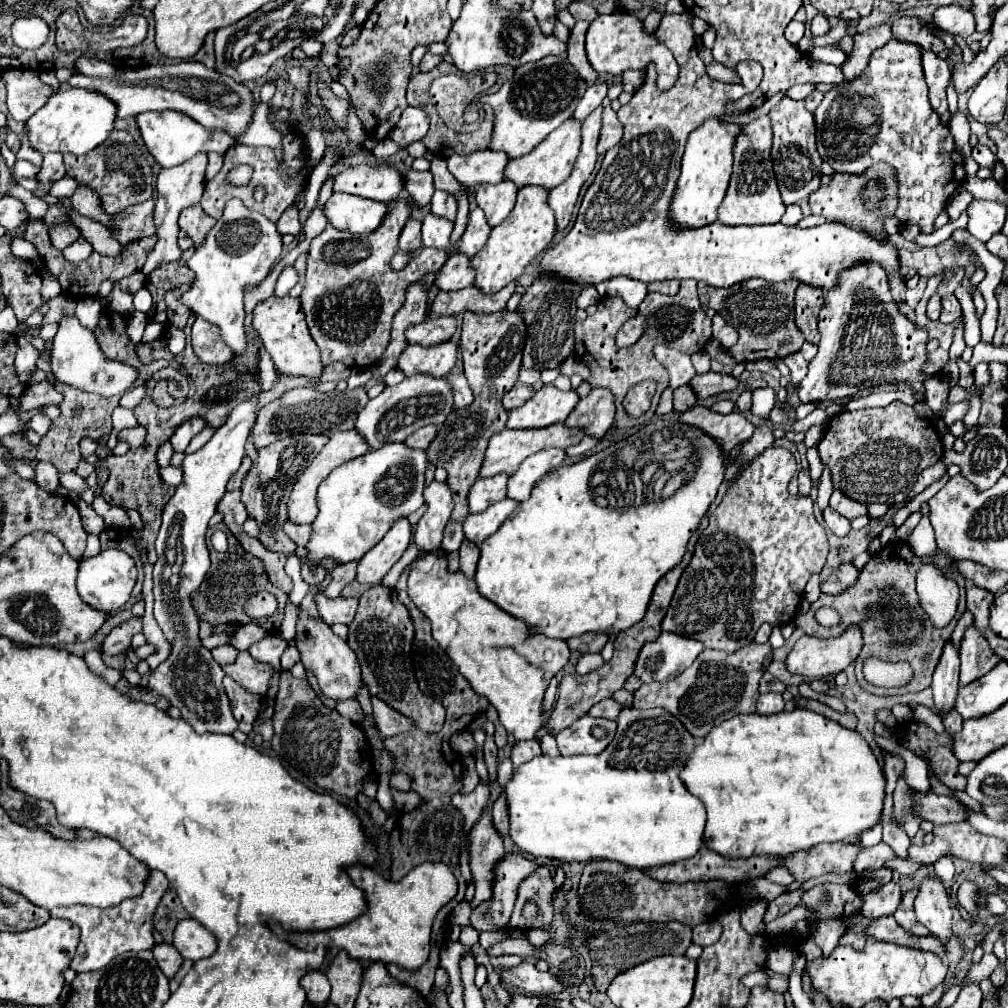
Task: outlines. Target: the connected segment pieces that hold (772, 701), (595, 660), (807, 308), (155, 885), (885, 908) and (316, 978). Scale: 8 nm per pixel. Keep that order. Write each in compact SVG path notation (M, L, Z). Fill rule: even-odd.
M762 693L756 703L756 713L758 715L770 715L770 713L780 713L784 709L784 699L780 693Z
M584 653L576 665L576 673L584 675L584 673L589 673L592 669L602 667L602 665L604 665L604 659L602 659L600 653Z
M798 285L796 289L796 327L804 333L808 343L818 343L818 313L824 305L824 291L818 287Z
M150 871L144 891L138 897L124 899L116 907L92 907L92 905L72 905L72 907L56 907L50 911L52 917L58 919L68 919L80 927L80 945L76 949L76 955L72 959L72 969L82 973L82 971L96 971L106 967L114 957L126 951L144 951L152 949L156 945L154 941L154 913L156 907L168 889L168 879L164 873Z
M890 881L886 885L878 887L876 891L870 891L868 895L862 897L864 907L862 907L860 913L864 917L870 917L870 919L878 919L878 917L884 917L884 915L894 915L896 907L900 905L900 899L902 899L900 885Z
M310 971L308 975L304 975L304 979L300 983L304 985L304 991L306 991L310 1005L324 1007L328 1003L330 983L322 971Z

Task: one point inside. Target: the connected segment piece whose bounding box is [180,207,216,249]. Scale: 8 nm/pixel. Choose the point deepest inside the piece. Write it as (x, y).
(193, 220)

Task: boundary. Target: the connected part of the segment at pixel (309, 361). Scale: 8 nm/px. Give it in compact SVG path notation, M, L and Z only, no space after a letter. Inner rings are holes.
M272 295L266 301L260 301L254 309L252 325L260 333L264 347L276 365L276 371L282 371L288 375L306 375L314 381L320 377L320 373L322 373L320 351L318 351L314 339L310 337L310 331L306 327L300 299L294 299L290 295L286 295L286 297Z

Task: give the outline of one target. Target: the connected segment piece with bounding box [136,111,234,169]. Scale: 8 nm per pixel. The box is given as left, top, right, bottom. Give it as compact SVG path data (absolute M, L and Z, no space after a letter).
M178 111L140 113L140 115L136 115L136 123L138 123L146 149L156 159L156 163L160 163L160 167L164 167L164 169L176 167L176 165L192 159L198 153L216 151L216 153L224 155L234 145L232 139L228 139L228 135L208 135L208 131L204 131L204 127L200 127L200 123L196 123L194 119L188 119L188 115L180 115Z

